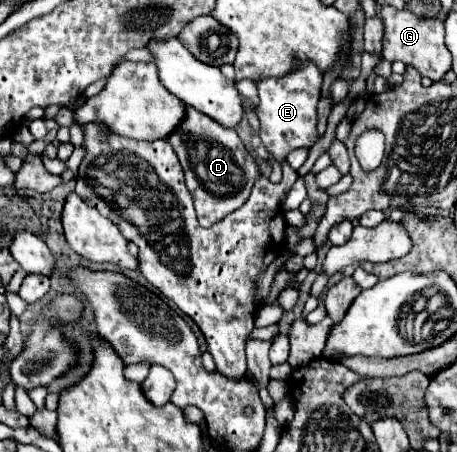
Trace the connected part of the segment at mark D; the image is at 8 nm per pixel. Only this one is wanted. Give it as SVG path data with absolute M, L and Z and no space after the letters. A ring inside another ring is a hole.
M186 106L182 124L164 140L174 148L184 168L186 186L194 198L198 222L202 226L208 228L216 224L226 214L234 212L246 202L246 196L250 194L250 188L254 184L254 176L258 176L260 170L258 164L252 160L252 156L246 152L236 130L224 128L210 116L194 110L192 106Z

